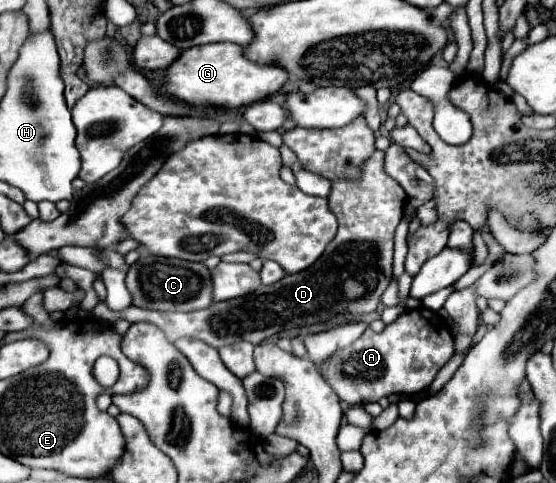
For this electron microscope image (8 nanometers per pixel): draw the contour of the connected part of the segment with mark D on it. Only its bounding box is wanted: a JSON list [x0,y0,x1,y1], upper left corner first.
[94,150,406,350]

